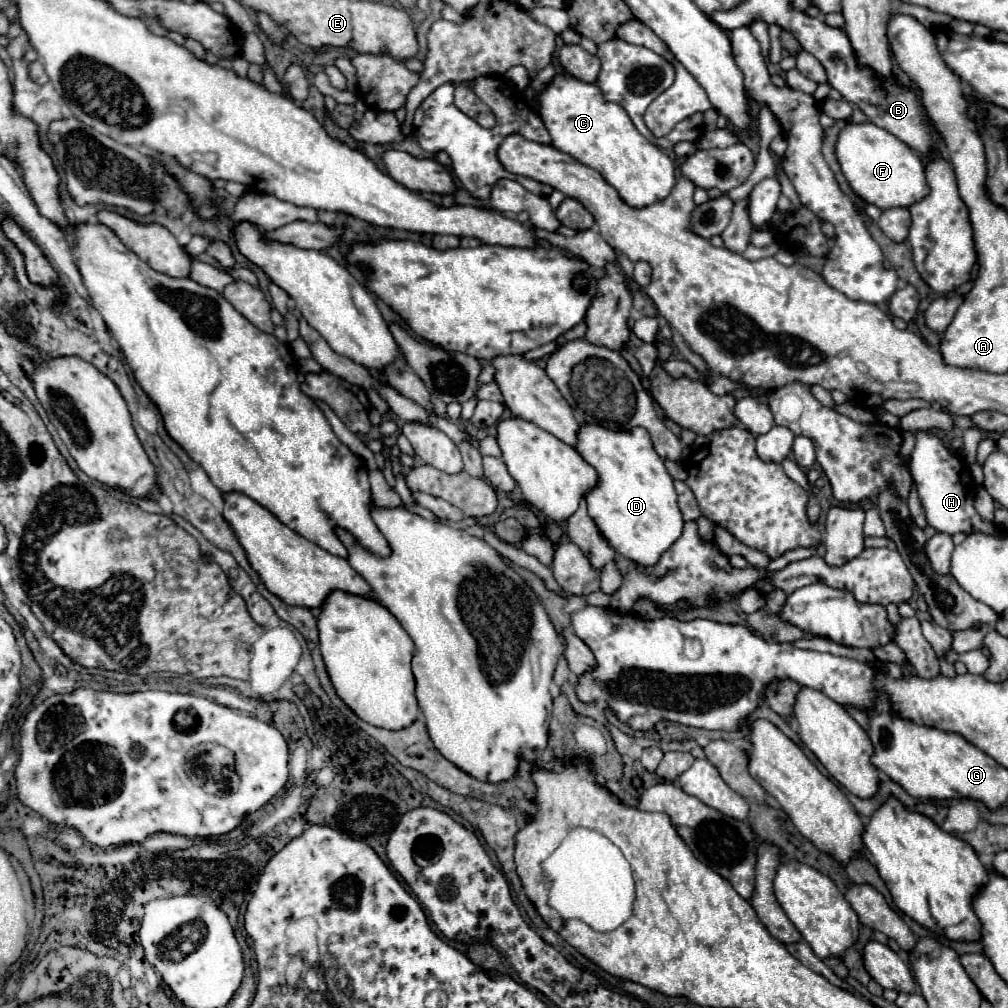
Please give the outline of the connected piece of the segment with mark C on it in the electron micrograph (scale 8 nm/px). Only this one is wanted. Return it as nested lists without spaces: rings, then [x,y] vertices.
[[[561,72],[541,92],[527,86],[523,94],[529,102],[535,100],[539,104],[539,116],[551,134],[553,146],[597,170],[629,206],[643,208],[655,204],[675,186],[675,162],[639,134],[619,104],[603,100],[603,92],[595,84]]]

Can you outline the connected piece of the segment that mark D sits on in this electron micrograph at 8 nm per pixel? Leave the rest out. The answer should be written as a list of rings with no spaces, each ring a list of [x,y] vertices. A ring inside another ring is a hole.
[[[595,422],[583,424],[577,430],[577,444],[575,450],[597,470],[597,486],[585,492],[585,502],[589,516],[599,526],[601,534],[607,538],[611,548],[625,556],[627,560],[639,566],[655,566],[659,556],[681,536],[683,518],[677,506],[677,492],[673,488],[673,478],[669,476],[663,458],[655,452],[649,432],[645,428],[631,428],[623,432],[615,432],[603,428]]]

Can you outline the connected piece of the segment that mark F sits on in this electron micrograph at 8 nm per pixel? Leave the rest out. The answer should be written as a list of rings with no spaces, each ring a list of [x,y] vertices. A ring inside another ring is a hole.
[[[849,120],[847,126],[839,132],[835,156],[851,190],[863,202],[875,204],[881,210],[897,206],[909,208],[913,202],[919,202],[923,196],[929,194],[925,170],[919,156],[911,148],[907,148],[907,144],[895,140],[895,136],[883,132],[883,128],[871,122],[855,124]]]

